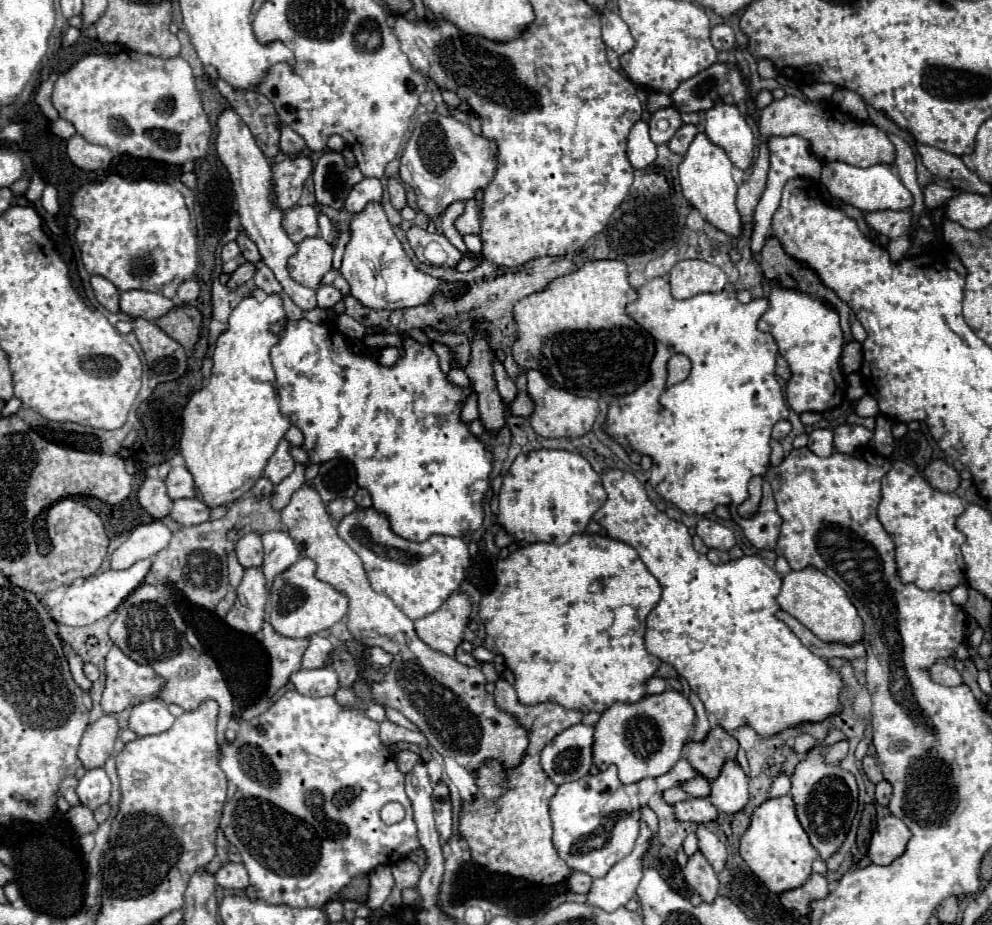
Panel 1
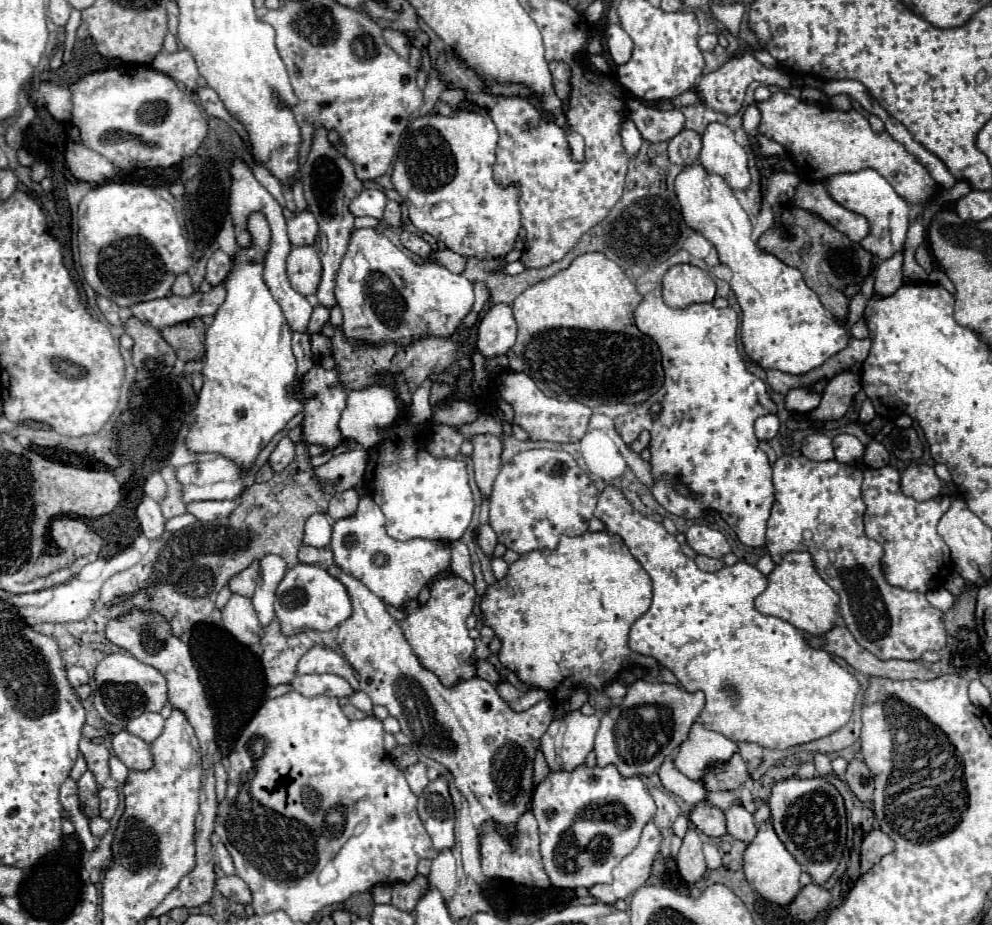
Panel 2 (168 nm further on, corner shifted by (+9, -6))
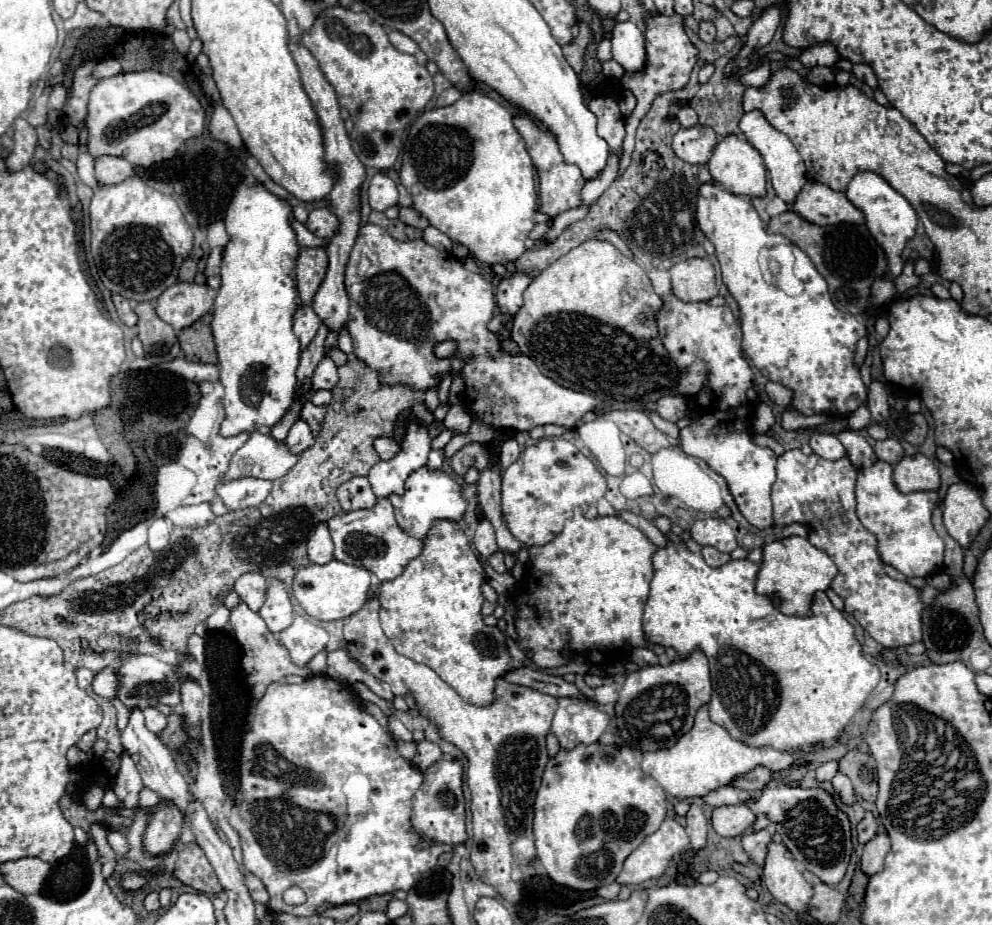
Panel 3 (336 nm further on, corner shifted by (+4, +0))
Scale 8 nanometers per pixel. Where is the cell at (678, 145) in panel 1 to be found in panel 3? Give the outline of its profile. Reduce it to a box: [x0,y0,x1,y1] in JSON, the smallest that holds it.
[672,126,718,164]

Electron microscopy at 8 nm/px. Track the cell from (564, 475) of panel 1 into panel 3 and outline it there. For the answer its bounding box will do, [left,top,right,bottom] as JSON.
[502,438,606,546]

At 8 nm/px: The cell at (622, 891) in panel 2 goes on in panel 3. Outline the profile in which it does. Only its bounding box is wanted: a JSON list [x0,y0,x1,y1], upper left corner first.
[618,818,690,884]

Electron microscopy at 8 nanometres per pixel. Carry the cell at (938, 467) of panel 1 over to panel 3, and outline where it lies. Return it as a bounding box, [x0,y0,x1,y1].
[894,454,940,494]

